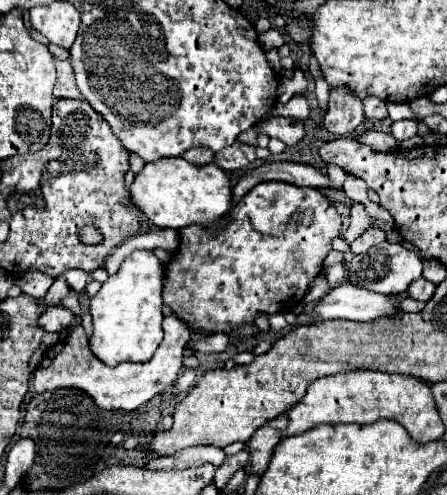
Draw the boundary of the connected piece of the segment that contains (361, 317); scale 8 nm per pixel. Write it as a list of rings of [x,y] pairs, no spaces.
[[[350,281],[338,283],[320,301],[314,303],[310,321],[328,319],[350,319],[350,321],[372,321],[376,317],[394,315],[398,301],[390,301],[386,295],[378,295],[368,289],[358,289]]]

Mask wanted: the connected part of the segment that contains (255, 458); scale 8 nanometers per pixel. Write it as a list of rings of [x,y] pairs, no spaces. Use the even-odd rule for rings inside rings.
[[[282,413],[274,421],[262,425],[250,439],[250,473],[262,475],[270,463],[274,447],[280,443],[288,425],[288,413]]]

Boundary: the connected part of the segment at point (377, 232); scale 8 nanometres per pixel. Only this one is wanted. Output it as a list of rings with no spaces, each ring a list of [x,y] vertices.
[[[370,227],[352,243],[350,249],[352,249],[352,253],[364,253],[366,249],[370,249],[372,245],[382,243],[382,241],[386,241],[386,233],[380,227]]]

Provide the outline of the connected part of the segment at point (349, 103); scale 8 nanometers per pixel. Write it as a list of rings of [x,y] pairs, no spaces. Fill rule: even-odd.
[[[346,85],[342,89],[330,89],[330,103],[324,115],[324,125],[336,135],[350,135],[364,121],[362,99],[354,97]]]

